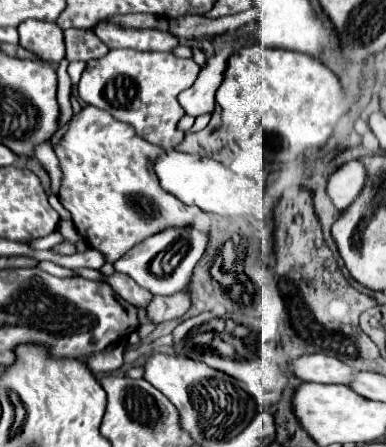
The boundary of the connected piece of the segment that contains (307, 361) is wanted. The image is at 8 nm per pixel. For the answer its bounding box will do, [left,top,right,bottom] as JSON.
[289,354,355,384]

